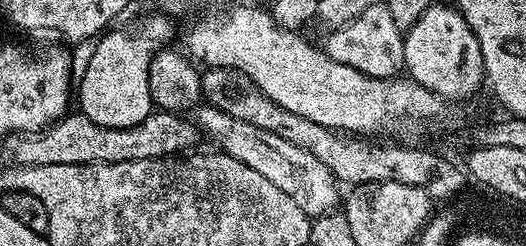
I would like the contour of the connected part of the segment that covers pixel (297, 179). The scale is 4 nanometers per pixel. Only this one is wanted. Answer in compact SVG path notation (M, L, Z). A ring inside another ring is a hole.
M200 104L194 107L193 121L204 135L207 134L216 142L218 149L225 154L232 154L234 158L242 163L249 164L265 180L277 184L281 192L285 192L297 203L312 219L320 218L323 214L330 214L336 209L335 206L341 202L341 183L335 178L333 172L313 156L305 148L297 144L289 144L289 140L281 140L273 132L265 132L265 128L257 128L253 124L245 124L233 116L218 110L210 104Z

